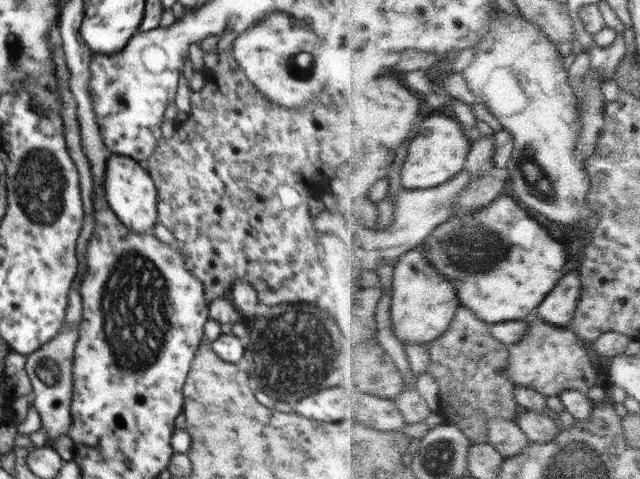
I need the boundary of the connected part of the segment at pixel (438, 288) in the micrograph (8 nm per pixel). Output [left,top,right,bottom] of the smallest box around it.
[393,247,463,348]

